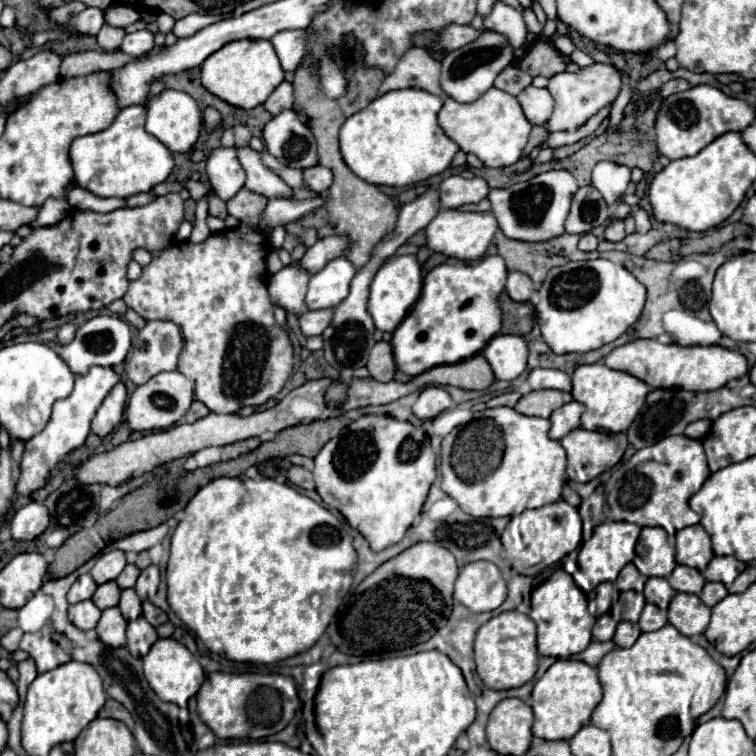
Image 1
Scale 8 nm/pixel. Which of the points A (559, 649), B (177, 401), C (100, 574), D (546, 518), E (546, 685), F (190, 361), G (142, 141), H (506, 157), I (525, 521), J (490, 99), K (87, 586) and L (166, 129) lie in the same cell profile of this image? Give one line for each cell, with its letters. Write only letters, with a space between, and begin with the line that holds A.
A
B
C
D I
E
F
G
H J
K
L

